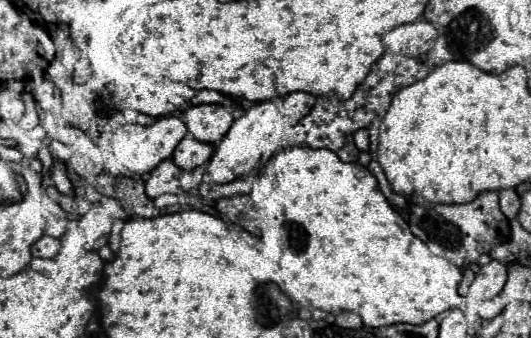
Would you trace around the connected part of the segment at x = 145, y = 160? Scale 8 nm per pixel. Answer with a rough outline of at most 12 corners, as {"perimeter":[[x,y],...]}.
{"perimeter":[[112,111],[114,161],[140,177],[168,159],[188,133],[176,115],[135,122]]}

